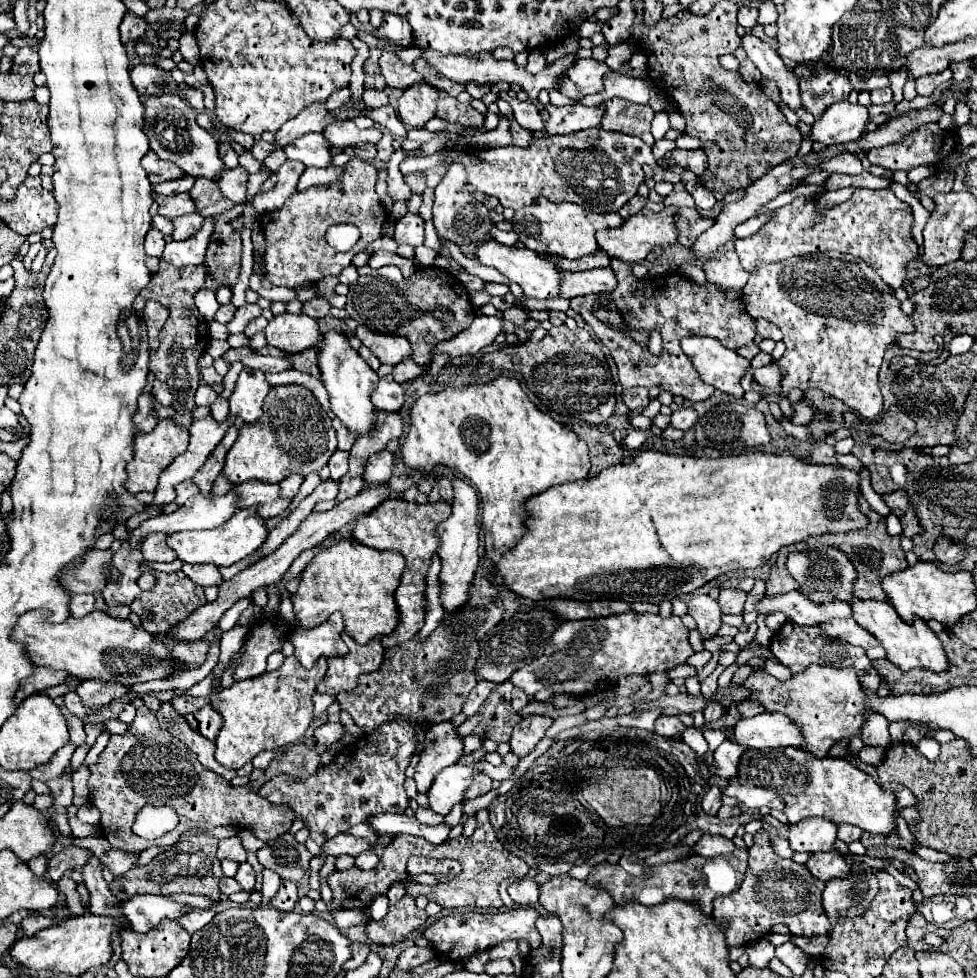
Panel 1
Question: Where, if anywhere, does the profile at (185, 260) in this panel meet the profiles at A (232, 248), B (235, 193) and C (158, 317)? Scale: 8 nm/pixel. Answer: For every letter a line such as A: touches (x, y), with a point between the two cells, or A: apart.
A: touches (209, 240)
B: apart
C: apart

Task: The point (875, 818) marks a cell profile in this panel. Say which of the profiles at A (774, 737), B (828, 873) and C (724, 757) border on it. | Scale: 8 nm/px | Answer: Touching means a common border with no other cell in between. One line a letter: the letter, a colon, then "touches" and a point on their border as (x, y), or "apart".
A: touches (776, 749)
B: apart
C: touches (737, 766)

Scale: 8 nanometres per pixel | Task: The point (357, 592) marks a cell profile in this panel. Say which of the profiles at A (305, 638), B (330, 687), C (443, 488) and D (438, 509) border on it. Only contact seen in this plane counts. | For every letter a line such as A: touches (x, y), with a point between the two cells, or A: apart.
A: touches (326, 619)
B: touches (356, 640)
C: apart
D: touches (399, 578)

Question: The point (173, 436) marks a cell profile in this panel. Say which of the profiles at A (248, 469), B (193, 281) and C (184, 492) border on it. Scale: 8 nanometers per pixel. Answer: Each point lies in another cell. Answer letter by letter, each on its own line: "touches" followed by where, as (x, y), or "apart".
A: apart
B: touches (178, 425)
C: apart

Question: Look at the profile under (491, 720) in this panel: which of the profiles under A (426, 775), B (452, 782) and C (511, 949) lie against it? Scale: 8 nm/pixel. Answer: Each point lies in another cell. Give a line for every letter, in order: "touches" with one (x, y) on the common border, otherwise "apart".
A: touches (457, 734)
B: apart
C: apart

